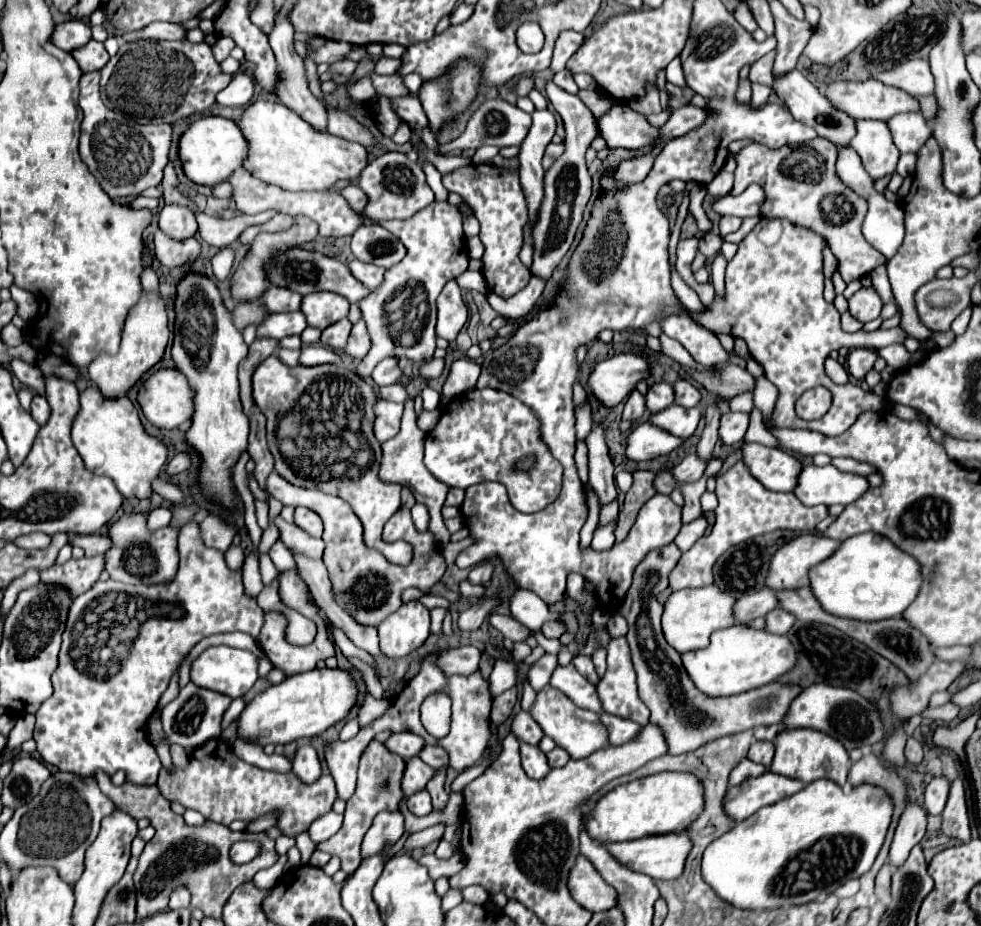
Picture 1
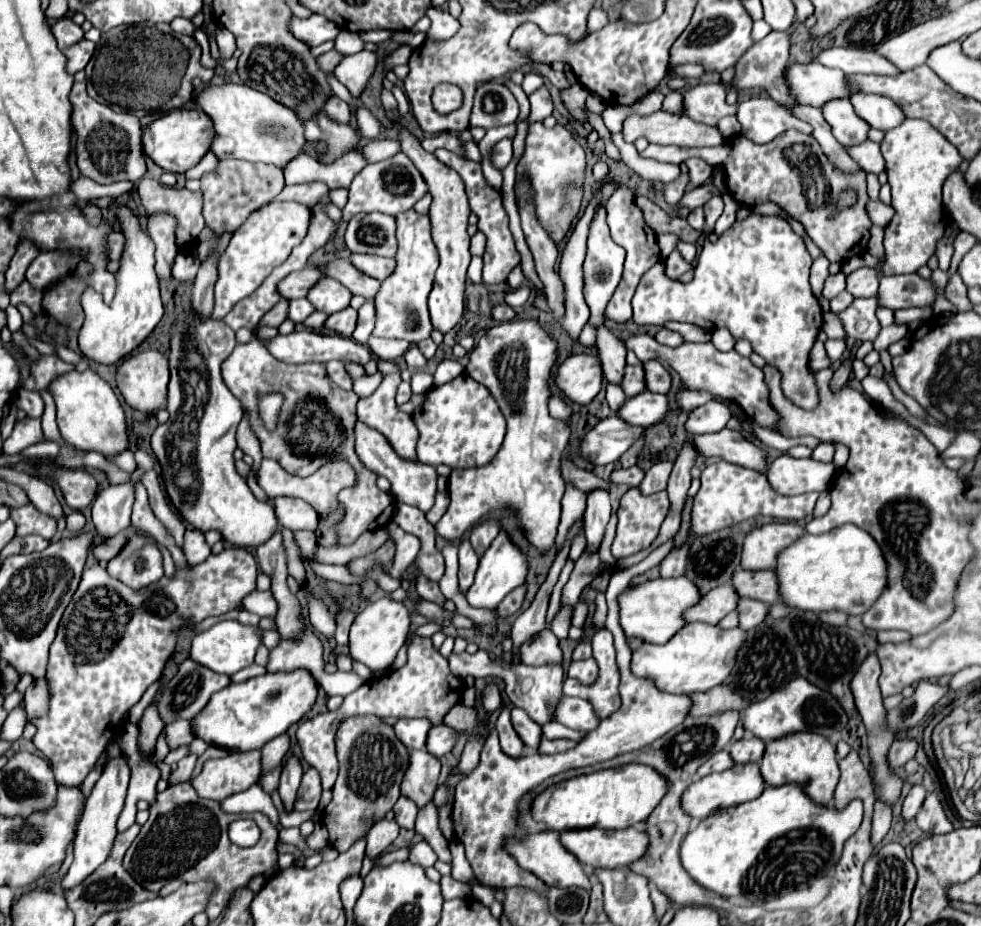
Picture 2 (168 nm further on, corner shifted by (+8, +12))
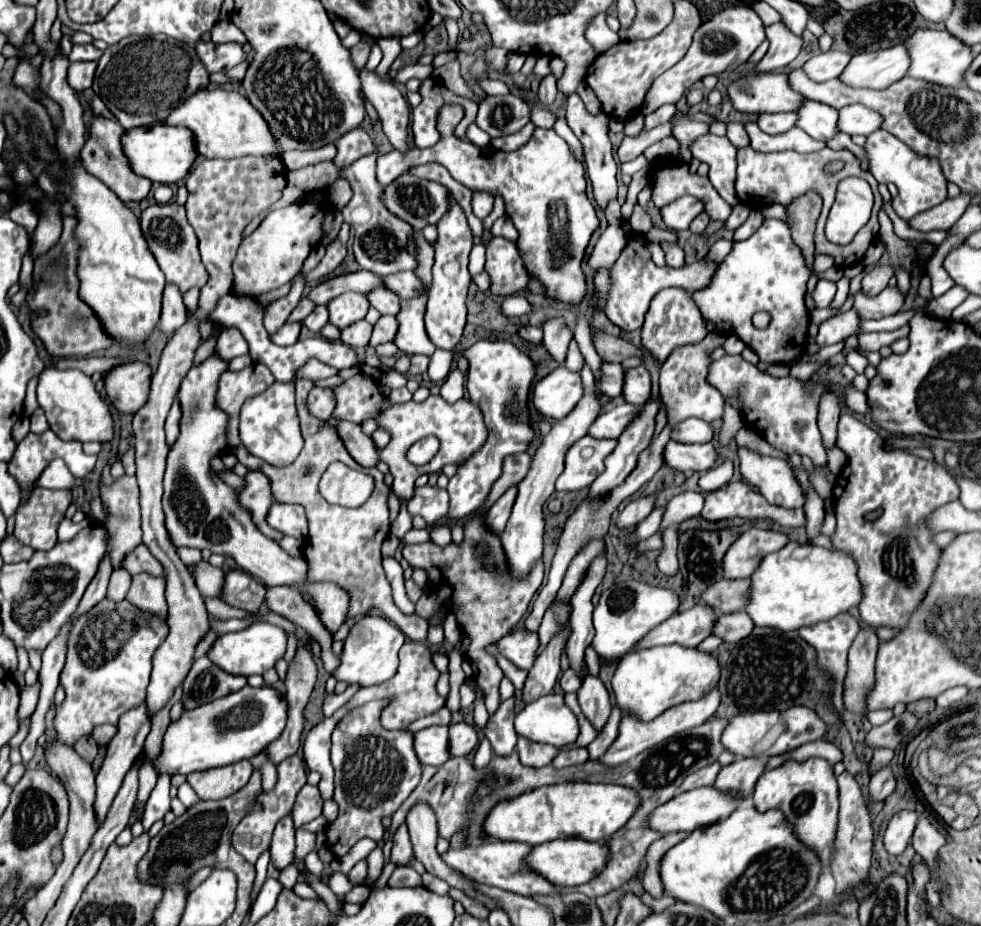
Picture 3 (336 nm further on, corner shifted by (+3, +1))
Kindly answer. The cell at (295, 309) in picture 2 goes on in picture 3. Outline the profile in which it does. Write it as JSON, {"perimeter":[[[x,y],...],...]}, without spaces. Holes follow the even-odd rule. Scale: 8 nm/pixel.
{"perimeter":[[[317,306],[317,308],[303,320],[303,324],[305,324],[311,332],[319,332],[327,322],[329,322],[329,310],[327,310],[327,306]]]}

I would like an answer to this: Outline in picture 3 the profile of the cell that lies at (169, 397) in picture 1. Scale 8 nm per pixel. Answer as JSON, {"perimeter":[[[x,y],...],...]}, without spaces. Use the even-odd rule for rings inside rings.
{"perimeter":[[[145,362],[119,364],[105,372],[103,380],[111,404],[123,414],[135,414],[147,402],[151,368]]]}

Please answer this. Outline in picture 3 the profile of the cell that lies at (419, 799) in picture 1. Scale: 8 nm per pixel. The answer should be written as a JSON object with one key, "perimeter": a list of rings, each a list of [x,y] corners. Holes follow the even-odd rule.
{"perimeter":[[[403,824],[393,838],[391,862],[395,862],[397,866],[411,866],[411,856],[413,856],[413,850],[411,850],[411,842],[409,842],[409,832]]]}

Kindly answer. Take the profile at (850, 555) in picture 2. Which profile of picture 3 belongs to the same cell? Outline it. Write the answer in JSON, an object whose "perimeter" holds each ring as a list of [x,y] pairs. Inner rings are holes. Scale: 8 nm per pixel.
{"perimeter":[[[787,542],[779,552],[763,556],[759,568],[749,578],[751,586],[747,592],[747,612],[755,626],[775,628],[783,632],[799,630],[803,626],[829,620],[851,606],[857,606],[863,598],[861,584],[857,578],[857,566],[845,552],[829,552],[819,546]]]}

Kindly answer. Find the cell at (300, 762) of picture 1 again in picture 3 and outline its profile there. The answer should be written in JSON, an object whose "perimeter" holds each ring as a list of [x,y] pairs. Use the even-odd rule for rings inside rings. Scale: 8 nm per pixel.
{"perimeter":[[[291,816],[283,818],[275,832],[273,832],[273,840],[271,840],[271,864],[281,872],[285,870],[291,862],[293,862],[293,848],[295,848],[295,828],[293,828],[293,820]]]}

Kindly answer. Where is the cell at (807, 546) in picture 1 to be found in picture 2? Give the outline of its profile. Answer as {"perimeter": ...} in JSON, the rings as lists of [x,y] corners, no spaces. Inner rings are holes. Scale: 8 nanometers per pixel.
{"perimeter":[[[770,523],[752,529],[744,539],[742,569],[774,571],[774,561],[778,559],[778,553],[798,541],[798,537],[802,537],[804,533],[806,529],[798,523]]]}

